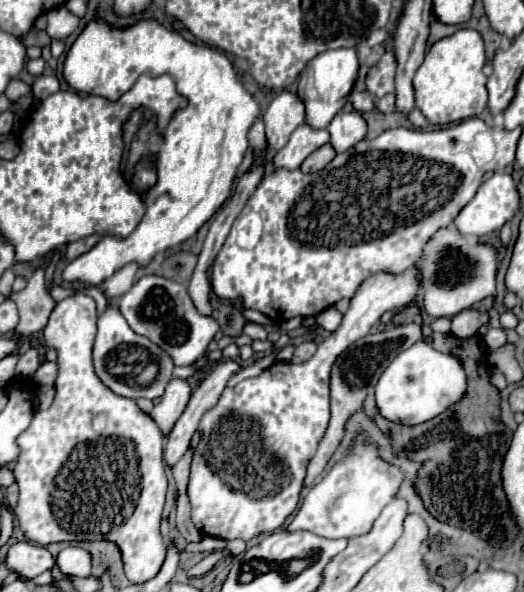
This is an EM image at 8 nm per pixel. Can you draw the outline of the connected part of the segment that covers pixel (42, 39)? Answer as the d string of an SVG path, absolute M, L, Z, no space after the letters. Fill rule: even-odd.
M30 29L28 35L22 37L22 43L24 43L26 47L30 47L30 45L44 47L44 45L50 45L50 37L46 35L46 31L38 31L38 29L34 31L34 29Z

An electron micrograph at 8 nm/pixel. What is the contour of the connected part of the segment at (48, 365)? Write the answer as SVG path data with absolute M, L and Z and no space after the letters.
M45 361L42 363L34 374L33 380L39 385L54 385L58 374L56 362Z

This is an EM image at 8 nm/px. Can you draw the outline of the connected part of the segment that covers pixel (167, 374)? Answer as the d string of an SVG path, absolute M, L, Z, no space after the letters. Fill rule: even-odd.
M108 307L104 311L104 315L98 319L98 333L94 341L94 371L108 389L128 399L158 399L164 395L168 381L174 377L172 369L172 357L164 353L164 349L160 349L156 343L148 341L148 337L136 335L118 309Z

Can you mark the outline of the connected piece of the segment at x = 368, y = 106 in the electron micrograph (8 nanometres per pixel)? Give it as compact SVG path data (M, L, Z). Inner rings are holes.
M362 91L362 93L352 93L350 95L350 101L352 101L352 105L354 105L354 109L356 111L360 111L360 113L364 113L364 111L372 111L376 105L374 105L374 97L368 93L368 91Z

